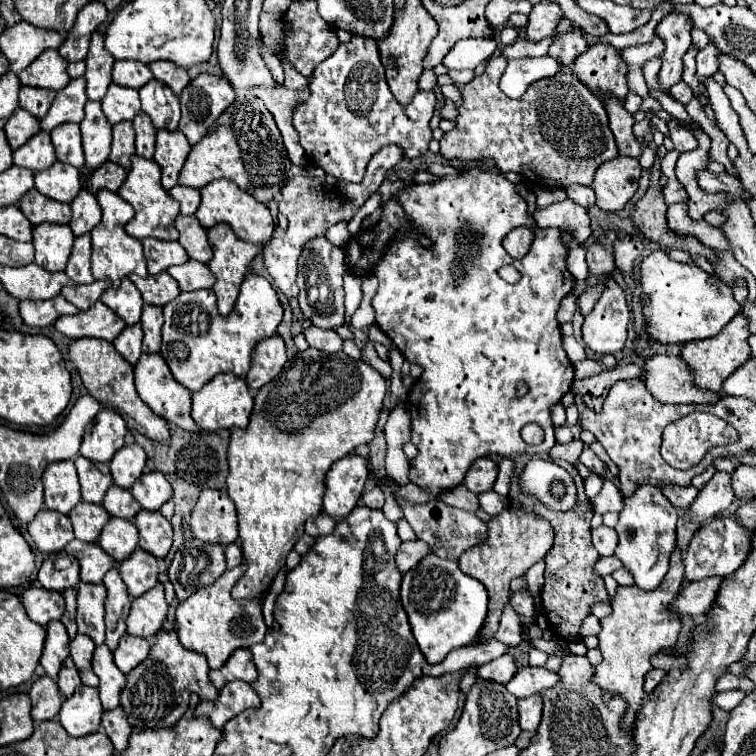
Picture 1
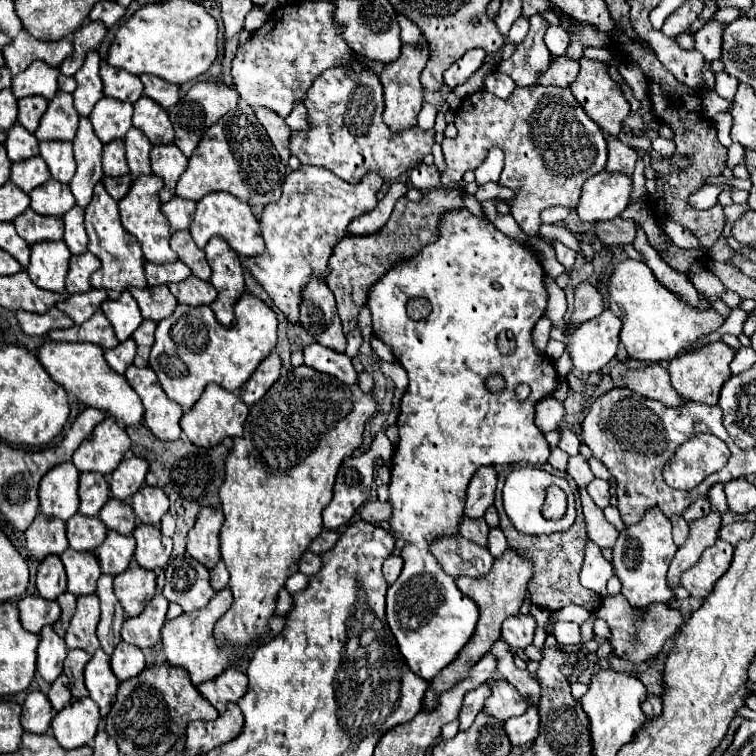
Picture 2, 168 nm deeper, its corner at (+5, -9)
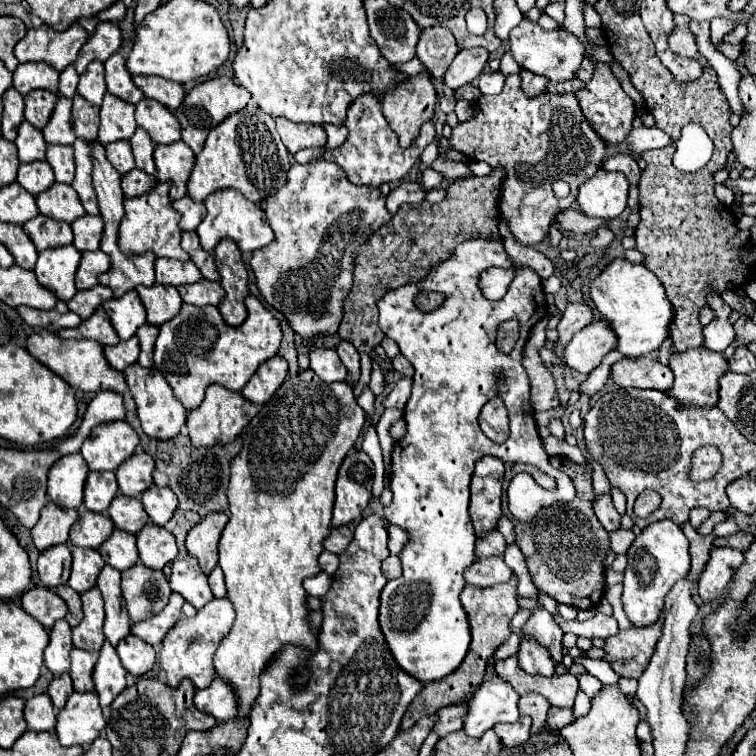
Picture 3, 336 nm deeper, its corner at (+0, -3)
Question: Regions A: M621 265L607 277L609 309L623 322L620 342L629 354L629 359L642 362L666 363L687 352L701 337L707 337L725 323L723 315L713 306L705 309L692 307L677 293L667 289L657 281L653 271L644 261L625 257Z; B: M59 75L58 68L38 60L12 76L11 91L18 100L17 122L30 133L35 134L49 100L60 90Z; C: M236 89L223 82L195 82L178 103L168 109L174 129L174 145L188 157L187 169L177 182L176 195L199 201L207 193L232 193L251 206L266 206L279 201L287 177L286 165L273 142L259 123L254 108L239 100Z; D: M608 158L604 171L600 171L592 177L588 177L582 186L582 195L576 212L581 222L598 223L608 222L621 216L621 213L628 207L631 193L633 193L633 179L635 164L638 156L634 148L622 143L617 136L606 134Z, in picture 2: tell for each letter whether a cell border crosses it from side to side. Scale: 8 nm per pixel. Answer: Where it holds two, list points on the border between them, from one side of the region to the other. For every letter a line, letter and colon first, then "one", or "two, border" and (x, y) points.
A: one
B: two, border (18, 100), (23, 96), (32, 95), (40, 95), (48, 100)
C: two, border (236, 108), (223, 114), (202, 135), (190, 157)
D: two, border (605, 170), (620, 170), (630, 176)

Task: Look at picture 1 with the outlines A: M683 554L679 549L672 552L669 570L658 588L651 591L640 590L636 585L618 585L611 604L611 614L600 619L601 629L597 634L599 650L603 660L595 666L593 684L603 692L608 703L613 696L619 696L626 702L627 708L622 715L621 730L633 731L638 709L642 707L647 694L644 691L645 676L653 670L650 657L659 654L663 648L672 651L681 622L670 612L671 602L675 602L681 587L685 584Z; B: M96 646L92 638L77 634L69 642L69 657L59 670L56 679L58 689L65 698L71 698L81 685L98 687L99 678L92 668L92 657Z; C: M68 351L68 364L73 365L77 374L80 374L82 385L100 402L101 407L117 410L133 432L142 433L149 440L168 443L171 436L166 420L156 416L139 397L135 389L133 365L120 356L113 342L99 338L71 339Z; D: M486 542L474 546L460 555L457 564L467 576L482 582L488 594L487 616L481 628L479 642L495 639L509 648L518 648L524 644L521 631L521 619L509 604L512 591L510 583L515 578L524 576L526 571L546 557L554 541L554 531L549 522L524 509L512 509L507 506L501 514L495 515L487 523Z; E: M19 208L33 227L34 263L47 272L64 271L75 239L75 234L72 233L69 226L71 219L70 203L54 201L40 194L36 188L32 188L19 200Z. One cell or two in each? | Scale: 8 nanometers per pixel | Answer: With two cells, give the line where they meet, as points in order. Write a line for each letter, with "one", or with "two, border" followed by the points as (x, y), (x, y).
A: one
B: two, border (69, 657), (78, 672), (81, 684)
C: one
D: two, border (508, 603), (502, 608), (499, 623), (493, 635), (494, 638)
E: two, border (68, 225), (66, 223), (44, 222), (33, 227)

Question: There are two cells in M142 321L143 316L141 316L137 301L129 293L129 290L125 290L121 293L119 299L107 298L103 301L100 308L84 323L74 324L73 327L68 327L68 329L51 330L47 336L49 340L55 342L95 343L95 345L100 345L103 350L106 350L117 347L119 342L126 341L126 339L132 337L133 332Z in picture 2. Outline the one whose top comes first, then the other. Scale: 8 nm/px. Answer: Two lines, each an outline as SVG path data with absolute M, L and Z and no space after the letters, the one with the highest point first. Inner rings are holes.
M129 290L123 291L119 299L107 298L101 303L100 308L109 319L115 336L120 342L132 337L135 329L143 321L138 303Z
M101 308L97 309L84 323L74 324L68 329L51 330L47 336L49 340L55 342L95 343L103 350L117 347L120 342Z

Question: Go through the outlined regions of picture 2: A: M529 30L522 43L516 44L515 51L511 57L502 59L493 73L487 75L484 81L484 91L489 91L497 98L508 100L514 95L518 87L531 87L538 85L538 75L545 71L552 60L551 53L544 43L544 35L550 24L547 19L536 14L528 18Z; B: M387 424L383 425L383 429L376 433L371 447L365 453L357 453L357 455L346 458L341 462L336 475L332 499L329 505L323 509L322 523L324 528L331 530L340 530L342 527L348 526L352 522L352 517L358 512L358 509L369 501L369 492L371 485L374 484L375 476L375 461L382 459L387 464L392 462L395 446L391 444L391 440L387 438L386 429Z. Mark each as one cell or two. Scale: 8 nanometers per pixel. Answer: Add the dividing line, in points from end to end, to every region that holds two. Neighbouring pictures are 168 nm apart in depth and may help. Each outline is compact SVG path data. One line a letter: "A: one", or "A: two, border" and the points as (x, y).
A: two, border (497, 70), (504, 72), (518, 86)
B: one

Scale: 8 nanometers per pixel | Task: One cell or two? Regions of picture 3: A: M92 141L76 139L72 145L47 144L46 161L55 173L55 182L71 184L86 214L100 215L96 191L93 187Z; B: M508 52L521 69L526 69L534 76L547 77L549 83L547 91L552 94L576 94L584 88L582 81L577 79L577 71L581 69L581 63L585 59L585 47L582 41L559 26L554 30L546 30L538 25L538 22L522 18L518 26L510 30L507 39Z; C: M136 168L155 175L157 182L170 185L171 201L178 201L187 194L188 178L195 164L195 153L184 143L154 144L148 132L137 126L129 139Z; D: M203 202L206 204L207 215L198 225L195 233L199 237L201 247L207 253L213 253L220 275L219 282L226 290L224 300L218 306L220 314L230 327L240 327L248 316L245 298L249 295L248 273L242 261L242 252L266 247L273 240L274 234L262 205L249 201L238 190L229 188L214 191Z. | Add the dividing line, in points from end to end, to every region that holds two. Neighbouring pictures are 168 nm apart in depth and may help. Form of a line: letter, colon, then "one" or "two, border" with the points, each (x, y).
A: two, border (72, 145), (74, 175), (71, 184)
B: two, border (576, 78), (562, 81), (549, 82)
C: two, border (156, 144), (152, 153), (156, 175)
D: two, border (213, 252), (217, 243), (222, 238), (227, 237), (235, 242), (241, 252)

